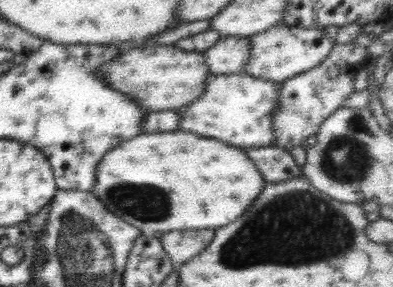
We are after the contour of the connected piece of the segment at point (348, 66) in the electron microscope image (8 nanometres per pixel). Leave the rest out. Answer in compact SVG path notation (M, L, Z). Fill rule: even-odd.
M335 43L327 58L315 66L287 78L279 88L279 108L273 114L273 134L275 142L271 145L291 152L295 146L301 146L302 140L312 140L321 123L355 92L353 82L361 67L367 66L370 59L367 47L353 43Z

